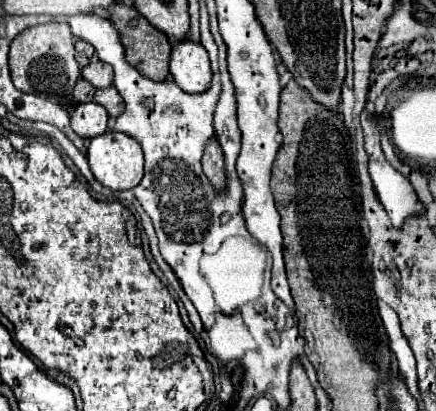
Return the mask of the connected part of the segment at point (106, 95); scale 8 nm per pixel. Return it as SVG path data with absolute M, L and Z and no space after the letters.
M105 87L95 91L95 101L107 109L111 117L117 117L123 113L123 97L115 91L115 87Z

